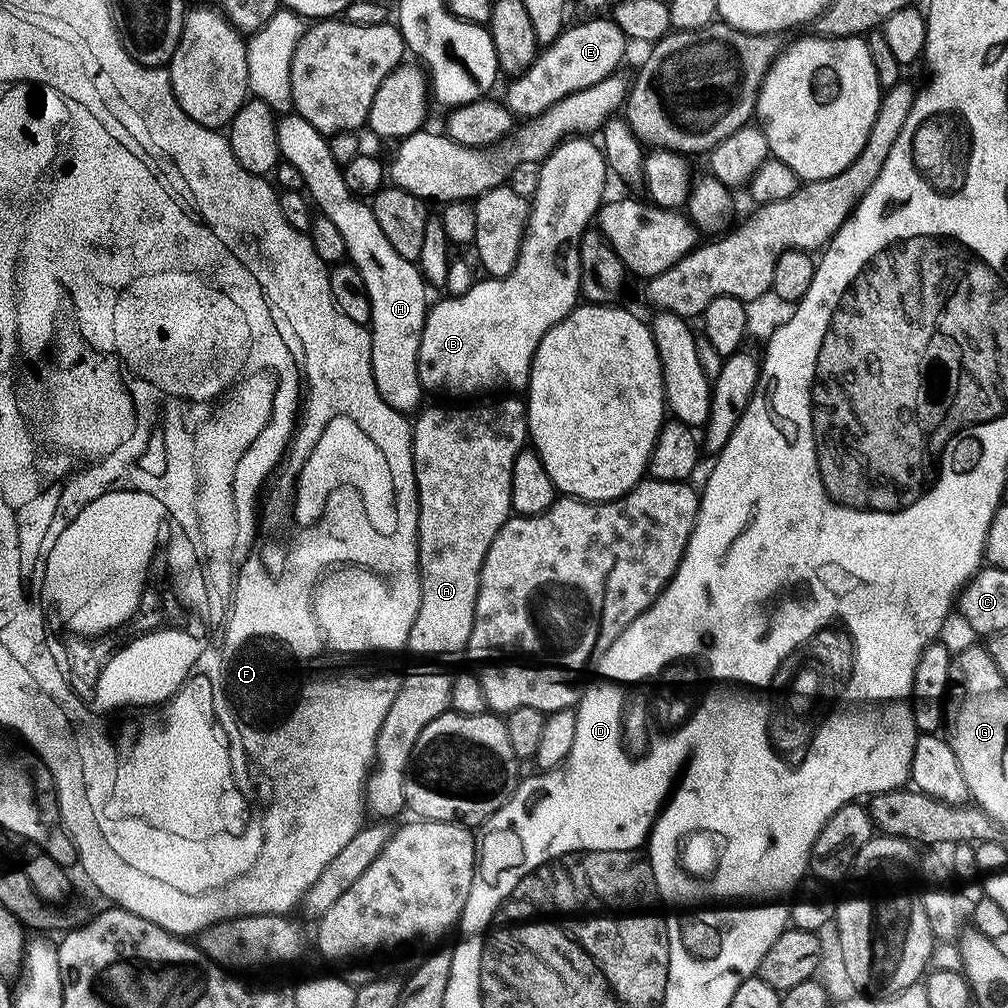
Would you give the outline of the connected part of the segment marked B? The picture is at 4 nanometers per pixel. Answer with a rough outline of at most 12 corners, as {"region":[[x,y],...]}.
{"region":[[601,145],[539,165],[517,262],[431,305],[421,389],[527,389],[577,307]]}

